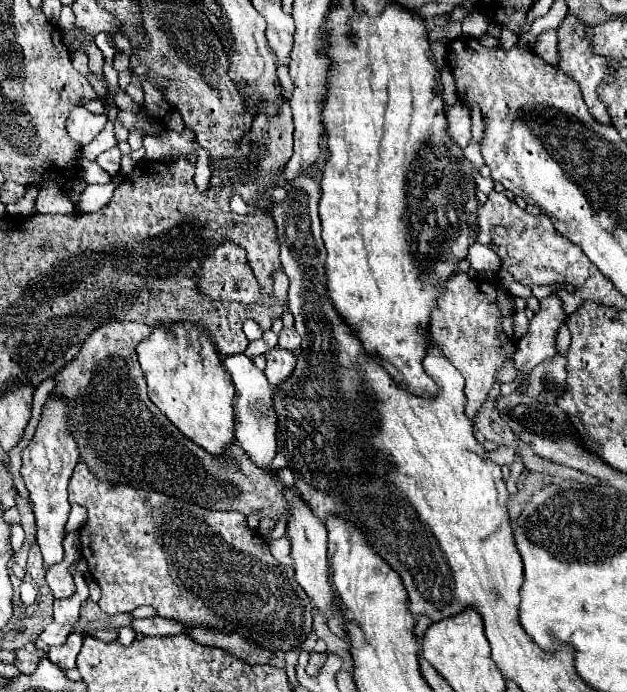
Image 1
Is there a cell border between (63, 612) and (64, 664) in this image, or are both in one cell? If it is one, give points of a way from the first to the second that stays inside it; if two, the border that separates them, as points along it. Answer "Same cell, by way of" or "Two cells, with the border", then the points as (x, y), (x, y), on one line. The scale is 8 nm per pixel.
Two cells, with the border (50, 647), (62, 647), (62, 645), (64, 645), (64, 643), (66, 643), (66, 641), (68, 640), (68, 637), (76, 629)

